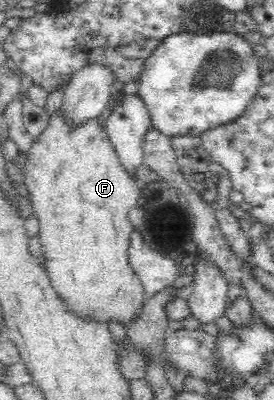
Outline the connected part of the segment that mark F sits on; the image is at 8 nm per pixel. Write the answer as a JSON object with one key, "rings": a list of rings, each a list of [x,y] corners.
{"rings":[[[59,109],[50,116],[50,124],[48,128],[42,132],[42,136],[33,142],[30,148],[30,154],[26,158],[25,171],[23,174],[24,184],[29,192],[29,200],[33,208],[33,216],[39,220],[39,235],[40,243],[42,243],[42,256],[44,256],[44,268],[48,274],[50,285],[60,297],[60,301],[64,303],[64,307],[72,313],[74,317],[97,324],[105,324],[108,326],[110,322],[117,322],[126,328],[141,316],[143,307],[145,306],[147,293],[144,285],[136,272],[132,269],[130,258],[128,255],[129,247],[131,246],[131,235],[134,232],[133,225],[128,219],[128,212],[134,206],[137,206],[138,199],[141,195],[141,188],[136,184],[136,181],[130,176],[130,173],[122,166],[122,163],[117,157],[116,151],[109,141],[104,128],[97,126],[97,119],[90,120],[84,126],[70,126],[65,123],[65,120],[59,116]]]}

